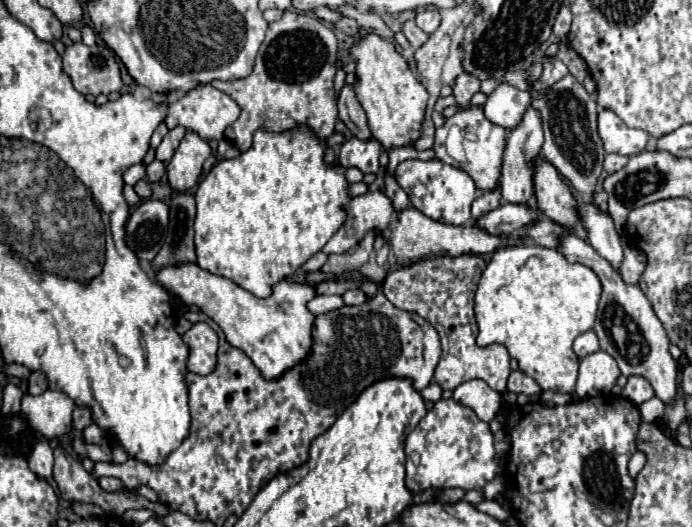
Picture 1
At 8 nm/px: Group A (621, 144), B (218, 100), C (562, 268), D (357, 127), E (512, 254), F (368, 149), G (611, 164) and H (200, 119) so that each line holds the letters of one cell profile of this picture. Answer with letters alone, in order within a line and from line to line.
A
B H
C E
D
F
G

